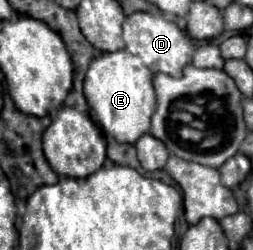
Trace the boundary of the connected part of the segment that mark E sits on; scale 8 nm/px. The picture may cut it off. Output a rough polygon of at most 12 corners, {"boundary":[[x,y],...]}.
{"boundary":[[128,51],[92,59],[84,97],[118,143],[156,111],[152,73]]}

